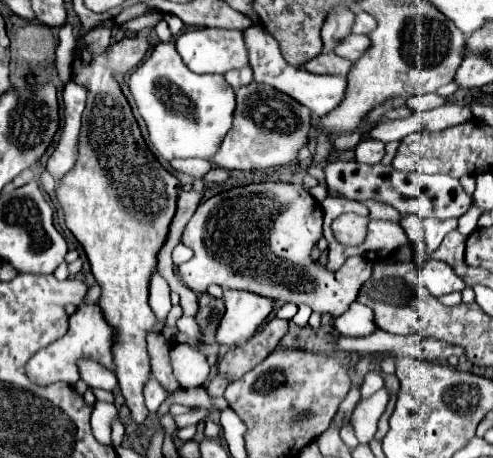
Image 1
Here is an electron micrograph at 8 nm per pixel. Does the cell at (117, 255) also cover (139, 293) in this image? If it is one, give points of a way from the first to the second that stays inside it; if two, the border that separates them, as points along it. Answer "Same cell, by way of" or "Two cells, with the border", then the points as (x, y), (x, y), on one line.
Same cell, by way of (140, 268)

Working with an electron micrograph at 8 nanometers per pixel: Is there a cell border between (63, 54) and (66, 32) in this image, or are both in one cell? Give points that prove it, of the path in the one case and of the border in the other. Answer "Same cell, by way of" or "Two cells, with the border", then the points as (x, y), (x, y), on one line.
Same cell, by way of (67, 43)

